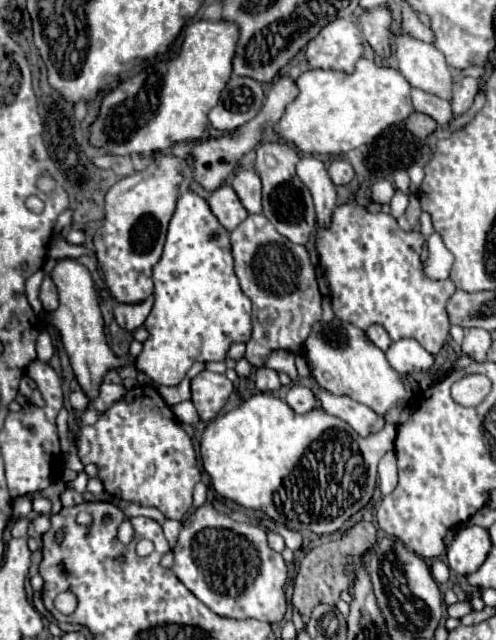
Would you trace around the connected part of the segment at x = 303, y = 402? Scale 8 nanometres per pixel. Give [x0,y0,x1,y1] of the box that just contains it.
[285,384,315,414]

